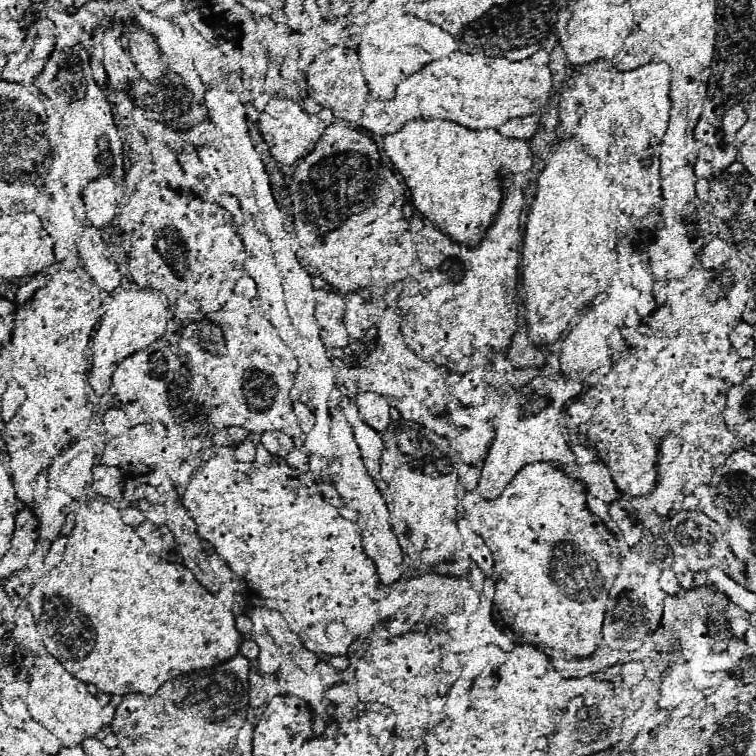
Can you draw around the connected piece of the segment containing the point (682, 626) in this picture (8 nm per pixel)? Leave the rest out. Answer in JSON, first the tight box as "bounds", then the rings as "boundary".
{"bounds":[650,585,734,653],"boundary":[[[692,585],[690,589],[678,589],[678,593],[666,595],[662,603],[662,619],[652,633],[650,645],[656,651],[672,651],[684,635],[706,635],[712,639],[712,649],[722,653],[734,639],[730,631],[730,617],[726,617],[728,609],[730,609],[730,599],[718,593],[714,587]]]}

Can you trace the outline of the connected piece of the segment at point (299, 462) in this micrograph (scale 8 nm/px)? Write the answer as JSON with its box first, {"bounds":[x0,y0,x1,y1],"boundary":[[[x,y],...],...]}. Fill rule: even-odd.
{"bounds":[284,451,308,469],"boundary":[[[292,451],[292,453],[286,455],[284,465],[294,467],[294,469],[308,469],[308,457],[304,453],[300,453],[300,451]]]}

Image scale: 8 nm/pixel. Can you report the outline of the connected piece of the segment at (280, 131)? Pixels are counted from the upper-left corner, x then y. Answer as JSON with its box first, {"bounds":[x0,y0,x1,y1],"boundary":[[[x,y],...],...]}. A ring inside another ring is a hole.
{"bounds":[258,97,312,165],"boundary":[[[270,97],[258,117],[258,127],[274,159],[282,165],[294,163],[312,143],[312,121],[290,99]]]}

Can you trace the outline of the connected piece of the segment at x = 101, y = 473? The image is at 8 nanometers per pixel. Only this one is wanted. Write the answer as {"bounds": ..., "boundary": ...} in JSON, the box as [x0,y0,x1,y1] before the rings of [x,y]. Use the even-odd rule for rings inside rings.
{"bounds":[92,465,122,499],"boundary":[[[96,465],[92,475],[94,491],[104,499],[114,499],[122,491],[122,477],[116,467],[104,467]]]}

